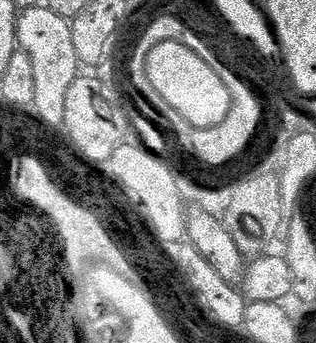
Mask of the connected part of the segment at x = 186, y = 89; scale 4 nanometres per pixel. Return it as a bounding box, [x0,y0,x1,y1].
[146,41,230,130]

